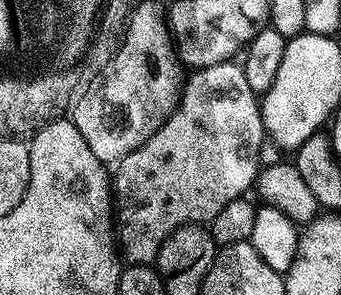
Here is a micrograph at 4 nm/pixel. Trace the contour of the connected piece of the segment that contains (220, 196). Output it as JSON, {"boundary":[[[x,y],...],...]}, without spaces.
{"boundary":[[[233,60],[208,65],[185,78],[180,96],[170,116],[136,151],[124,155],[112,173],[112,205],[116,245],[121,256],[131,265],[148,265],[157,262],[158,252],[168,239],[181,227],[213,221],[228,203],[237,197],[246,197],[255,188],[260,172],[262,107],[259,94],[248,87],[241,64]]]}

